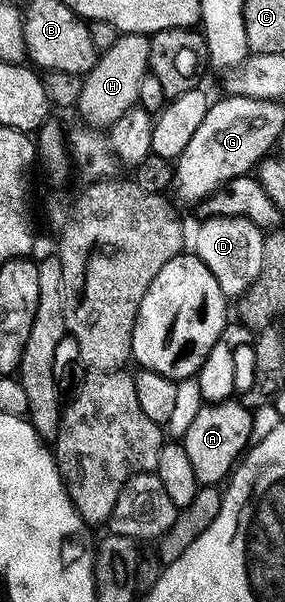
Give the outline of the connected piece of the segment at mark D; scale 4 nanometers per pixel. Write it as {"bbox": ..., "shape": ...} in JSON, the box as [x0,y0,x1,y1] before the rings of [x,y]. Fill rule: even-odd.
{"bbox":[193,215,266,297],"shape":[[[211,215],[204,219],[194,231],[193,254],[197,255],[200,261],[204,261],[204,265],[208,265],[208,273],[216,277],[216,285],[220,285],[224,294],[228,297],[245,295],[246,290],[257,281],[258,274],[262,272],[266,261],[266,241],[263,228],[258,227],[244,216]]]}

